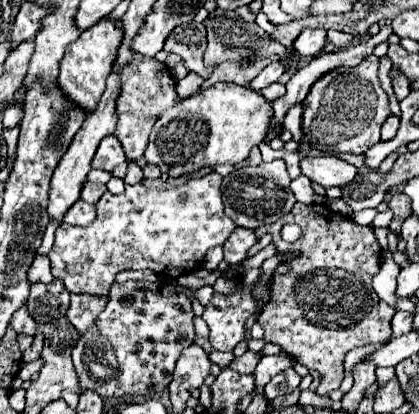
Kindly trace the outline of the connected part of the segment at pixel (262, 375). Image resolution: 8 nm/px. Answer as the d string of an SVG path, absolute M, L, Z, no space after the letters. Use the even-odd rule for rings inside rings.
M286 352L278 354L278 356L264 356L258 366L256 366L256 372L254 372L254 378L256 378L256 388L262 388L266 386L278 372L282 372L284 368L290 368L294 364L292 356L288 356Z

